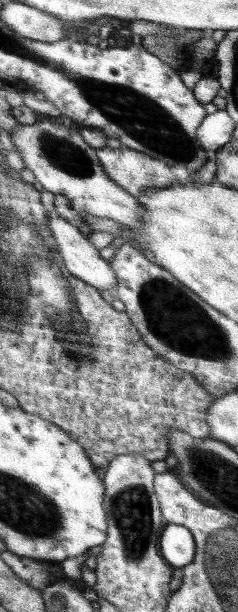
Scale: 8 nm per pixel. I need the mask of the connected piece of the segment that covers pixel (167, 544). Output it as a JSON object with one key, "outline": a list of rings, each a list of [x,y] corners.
{"outline":[[[169,524],[159,538],[160,554],[173,568],[183,568],[193,561],[196,545],[193,534],[184,525]]]}

